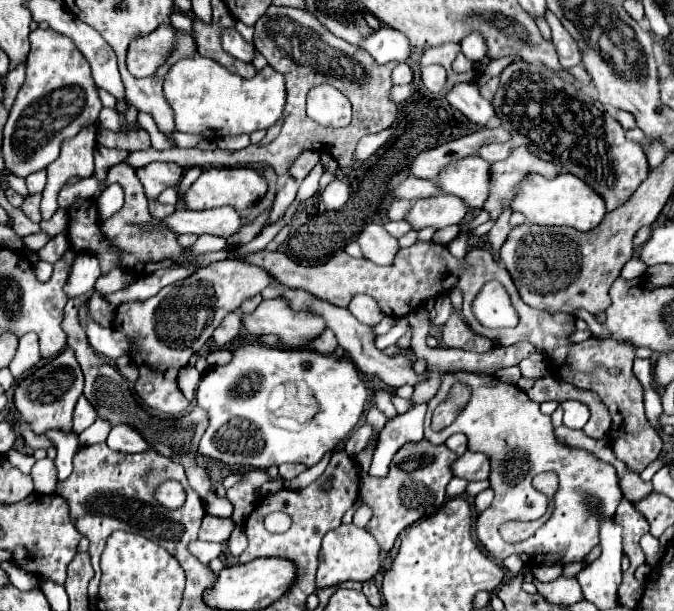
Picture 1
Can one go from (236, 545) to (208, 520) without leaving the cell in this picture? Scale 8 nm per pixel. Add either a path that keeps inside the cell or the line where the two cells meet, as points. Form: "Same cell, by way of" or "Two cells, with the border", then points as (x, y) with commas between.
Two cells, with the border (225, 545), (226, 542), (229, 540), (231, 533), (236, 529), (237, 525)

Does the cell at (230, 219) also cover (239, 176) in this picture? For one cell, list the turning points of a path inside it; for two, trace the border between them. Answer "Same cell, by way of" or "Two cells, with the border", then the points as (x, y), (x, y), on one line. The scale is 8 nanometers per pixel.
Two cells, with the border (183, 206), (195, 211), (216, 209), (217, 207), (229, 206), (233, 207), (233, 209), (236, 209), (238, 212), (241, 213)

